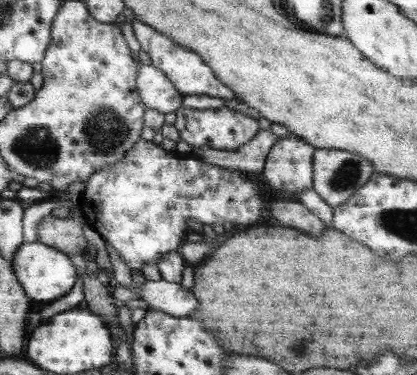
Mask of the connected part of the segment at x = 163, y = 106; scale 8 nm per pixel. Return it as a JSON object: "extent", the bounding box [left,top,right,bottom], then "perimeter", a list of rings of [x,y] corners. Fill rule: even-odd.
{"extent":[137,65,185,114],"perimeter":[[[142,65],[137,85],[149,109],[166,114],[177,112],[183,107],[185,95],[172,84],[172,80],[158,66]]]}

